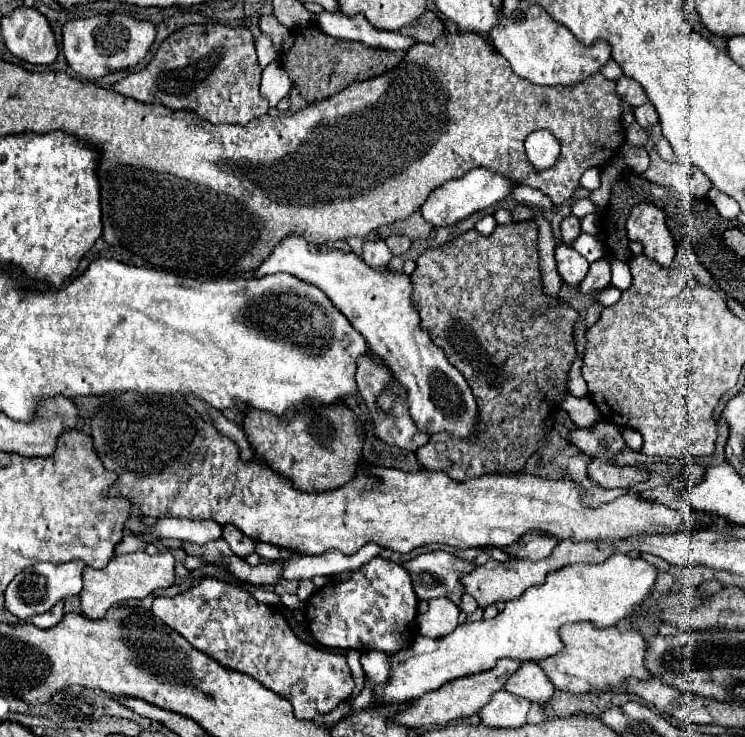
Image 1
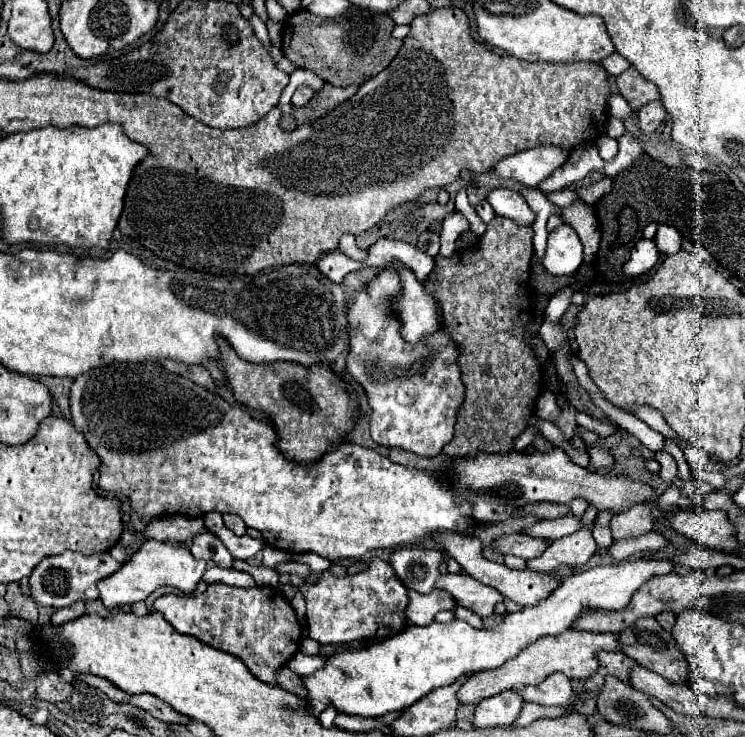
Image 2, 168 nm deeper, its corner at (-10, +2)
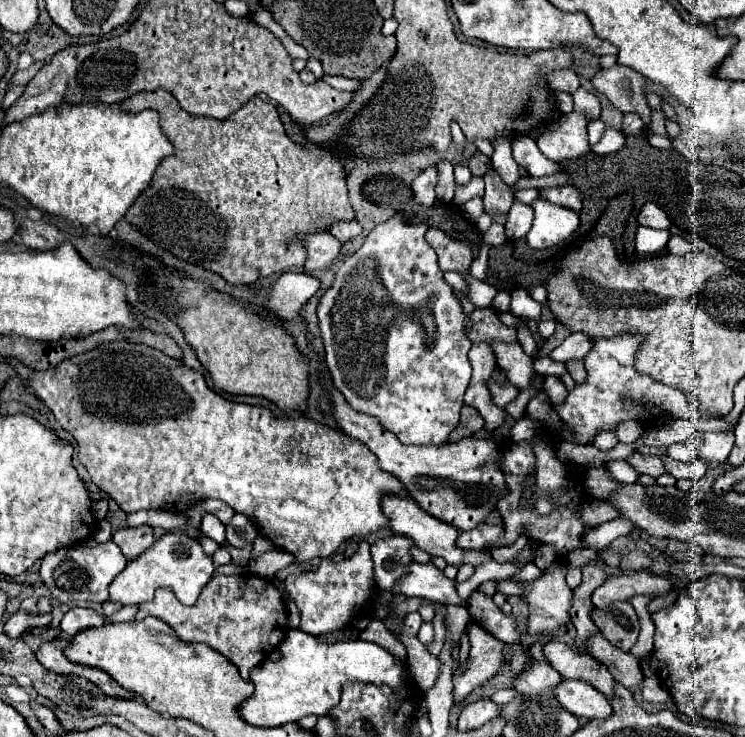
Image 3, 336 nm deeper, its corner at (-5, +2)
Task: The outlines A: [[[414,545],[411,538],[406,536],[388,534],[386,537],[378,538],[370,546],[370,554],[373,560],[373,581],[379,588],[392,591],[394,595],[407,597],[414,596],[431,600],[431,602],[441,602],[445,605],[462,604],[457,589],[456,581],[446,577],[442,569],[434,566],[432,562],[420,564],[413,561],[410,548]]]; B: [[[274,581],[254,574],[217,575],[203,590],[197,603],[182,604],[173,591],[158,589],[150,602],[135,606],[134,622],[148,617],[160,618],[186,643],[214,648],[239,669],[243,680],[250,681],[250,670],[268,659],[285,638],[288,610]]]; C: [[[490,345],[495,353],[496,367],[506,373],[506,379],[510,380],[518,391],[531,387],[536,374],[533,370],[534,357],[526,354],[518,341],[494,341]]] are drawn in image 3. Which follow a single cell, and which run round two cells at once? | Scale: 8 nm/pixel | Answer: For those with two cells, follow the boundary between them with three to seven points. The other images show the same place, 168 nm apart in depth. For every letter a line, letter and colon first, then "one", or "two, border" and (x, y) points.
A: two, border (412, 561), (393, 584), (392, 590)
B: one
C: one

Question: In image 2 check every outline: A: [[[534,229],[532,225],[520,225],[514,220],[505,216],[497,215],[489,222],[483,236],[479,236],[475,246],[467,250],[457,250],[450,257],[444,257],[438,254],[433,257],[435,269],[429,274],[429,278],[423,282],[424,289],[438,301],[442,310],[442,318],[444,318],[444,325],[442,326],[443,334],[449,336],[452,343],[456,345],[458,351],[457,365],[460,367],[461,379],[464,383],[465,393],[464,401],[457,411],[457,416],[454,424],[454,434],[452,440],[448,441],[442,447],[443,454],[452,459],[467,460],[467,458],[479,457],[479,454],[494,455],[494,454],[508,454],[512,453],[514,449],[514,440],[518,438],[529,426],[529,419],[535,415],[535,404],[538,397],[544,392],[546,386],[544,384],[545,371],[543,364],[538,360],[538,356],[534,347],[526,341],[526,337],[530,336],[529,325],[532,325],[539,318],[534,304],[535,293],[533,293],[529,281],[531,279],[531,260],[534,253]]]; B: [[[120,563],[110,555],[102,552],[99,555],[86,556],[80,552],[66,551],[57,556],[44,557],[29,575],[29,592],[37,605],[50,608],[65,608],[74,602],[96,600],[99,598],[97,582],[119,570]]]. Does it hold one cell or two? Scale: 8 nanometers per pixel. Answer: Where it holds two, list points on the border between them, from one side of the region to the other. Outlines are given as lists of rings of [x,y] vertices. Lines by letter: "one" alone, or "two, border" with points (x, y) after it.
A: one
B: one

